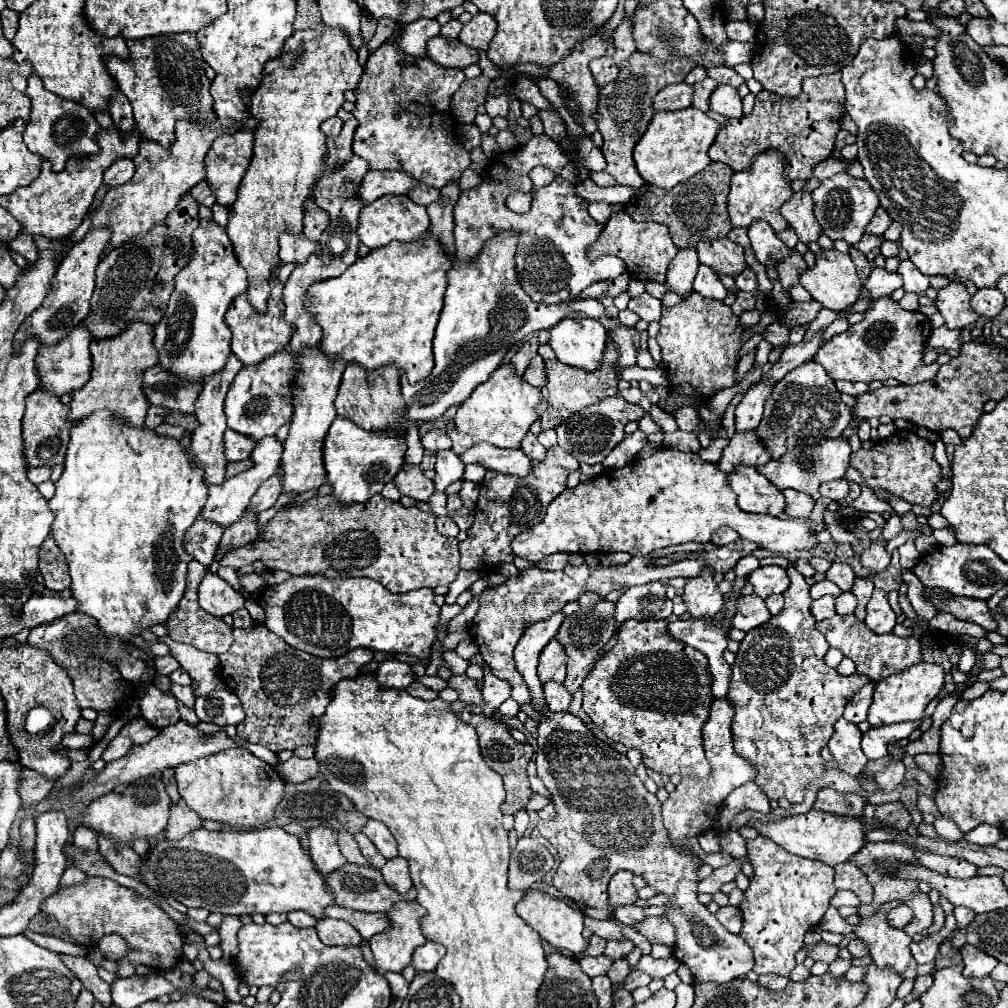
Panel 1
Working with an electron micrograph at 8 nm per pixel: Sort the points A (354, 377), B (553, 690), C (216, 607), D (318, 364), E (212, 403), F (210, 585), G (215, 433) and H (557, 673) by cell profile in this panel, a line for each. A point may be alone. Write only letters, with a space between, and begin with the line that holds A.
A
B
C F
D
E G
H

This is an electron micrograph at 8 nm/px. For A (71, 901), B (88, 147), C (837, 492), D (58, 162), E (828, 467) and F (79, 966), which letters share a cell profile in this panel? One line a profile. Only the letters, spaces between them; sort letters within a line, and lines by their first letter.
A
B D
C
E
F

